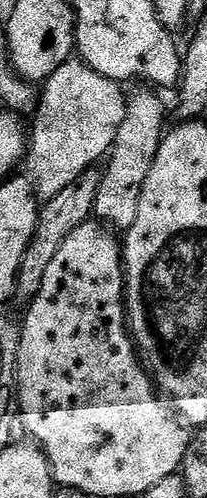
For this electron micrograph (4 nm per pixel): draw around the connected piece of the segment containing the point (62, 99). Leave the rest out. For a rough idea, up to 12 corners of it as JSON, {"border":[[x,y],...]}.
{"border":[[81,60],[46,79],[24,159],[39,199],[109,155],[128,98]]}

